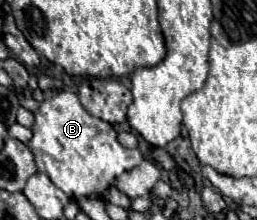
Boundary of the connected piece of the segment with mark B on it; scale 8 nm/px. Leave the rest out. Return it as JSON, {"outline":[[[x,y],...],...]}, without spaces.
{"outline":[[[55,92],[45,100],[35,112],[31,132],[33,138],[27,142],[27,148],[35,156],[37,170],[43,170],[51,182],[73,200],[83,196],[101,198],[123,172],[129,172],[143,162],[139,150],[123,148],[117,142],[117,132],[111,124],[85,112],[75,92]]]}

